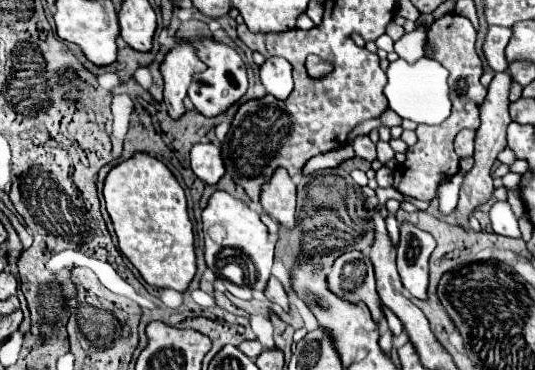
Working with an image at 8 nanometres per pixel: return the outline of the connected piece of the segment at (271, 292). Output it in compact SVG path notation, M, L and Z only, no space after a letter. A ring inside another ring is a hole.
M272 277L272 279L270 279L270 283L268 283L268 287L266 287L264 295L266 295L266 299L268 299L268 301L272 301L272 303L280 305L284 311L288 309L288 295L286 295L286 291L284 291L282 283L280 283L276 277Z

